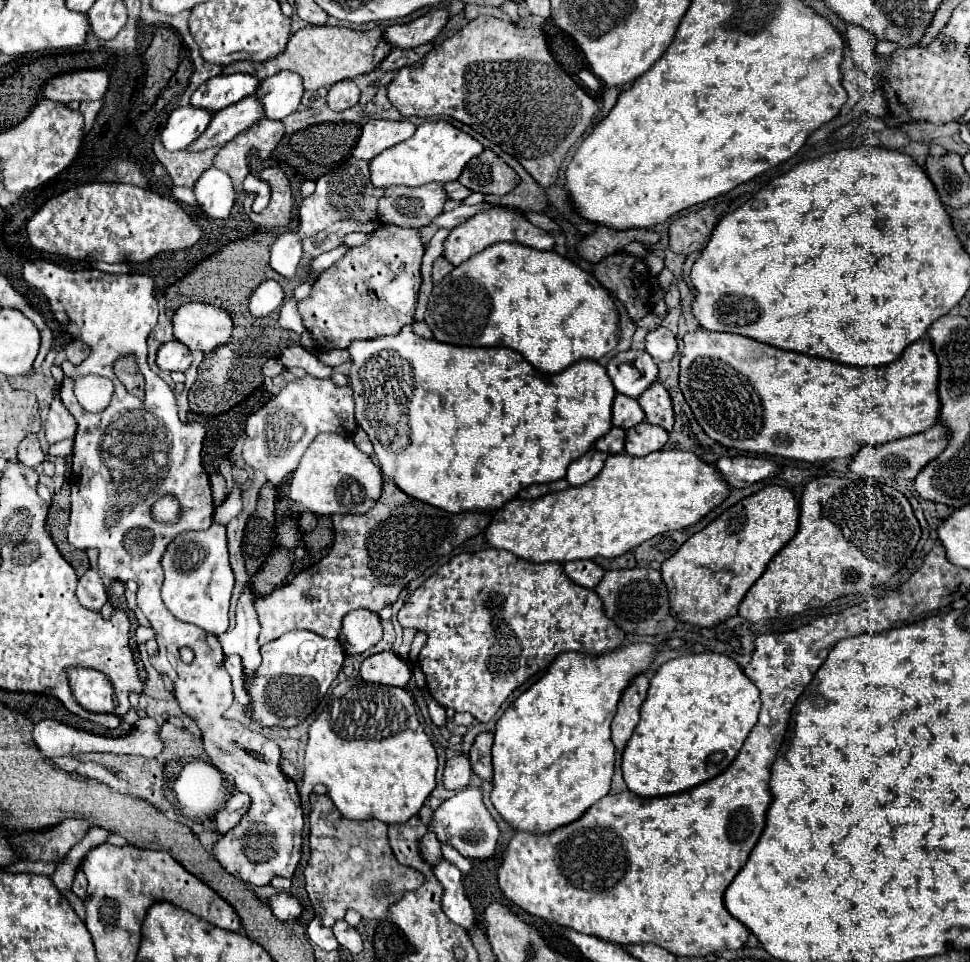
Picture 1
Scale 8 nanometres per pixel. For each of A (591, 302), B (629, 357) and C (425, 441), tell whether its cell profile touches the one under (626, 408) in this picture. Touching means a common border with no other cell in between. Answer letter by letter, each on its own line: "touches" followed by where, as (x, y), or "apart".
A: apart
B: touches (626, 395)
C: touches (611, 410)

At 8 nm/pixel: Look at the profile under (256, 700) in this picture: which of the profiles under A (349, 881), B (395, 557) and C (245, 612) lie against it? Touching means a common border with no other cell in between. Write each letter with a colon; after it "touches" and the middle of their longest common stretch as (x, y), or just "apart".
A: apart
B: touches (300, 629)
C: touches (259, 664)

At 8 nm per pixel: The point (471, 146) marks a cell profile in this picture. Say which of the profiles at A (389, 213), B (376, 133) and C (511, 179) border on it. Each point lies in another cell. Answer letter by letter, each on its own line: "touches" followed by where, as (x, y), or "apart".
A: touches (414, 186)
B: touches (393, 145)
C: touches (467, 163)

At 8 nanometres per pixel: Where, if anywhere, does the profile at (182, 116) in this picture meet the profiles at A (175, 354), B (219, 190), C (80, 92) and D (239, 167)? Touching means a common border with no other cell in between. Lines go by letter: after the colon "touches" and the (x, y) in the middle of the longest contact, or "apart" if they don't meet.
A: apart
B: apart
C: apart
D: apart

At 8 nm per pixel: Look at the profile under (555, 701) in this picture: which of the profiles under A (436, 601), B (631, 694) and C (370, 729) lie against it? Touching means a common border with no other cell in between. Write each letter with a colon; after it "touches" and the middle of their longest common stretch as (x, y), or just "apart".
A: touches (581, 653)
B: touches (617, 708)
C: apart

